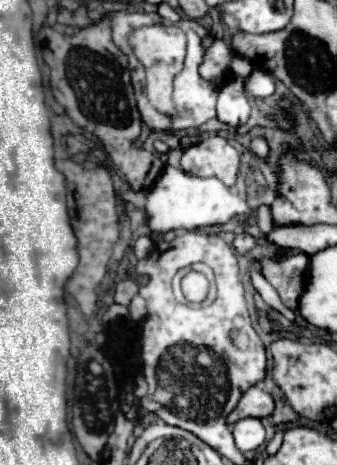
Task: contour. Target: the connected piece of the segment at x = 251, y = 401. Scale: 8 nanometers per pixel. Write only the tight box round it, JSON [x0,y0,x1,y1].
[227,386,273,424]

